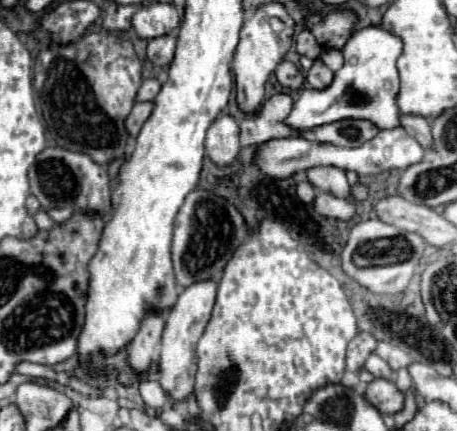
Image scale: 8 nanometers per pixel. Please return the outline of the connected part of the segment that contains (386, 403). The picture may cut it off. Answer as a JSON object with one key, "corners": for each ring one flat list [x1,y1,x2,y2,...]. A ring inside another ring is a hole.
{"corners":[[373,379,367,385,365,391,365,399,379,409,381,413,397,413,403,409,403,393,395,387,395,383,387,381,387,379]]}

